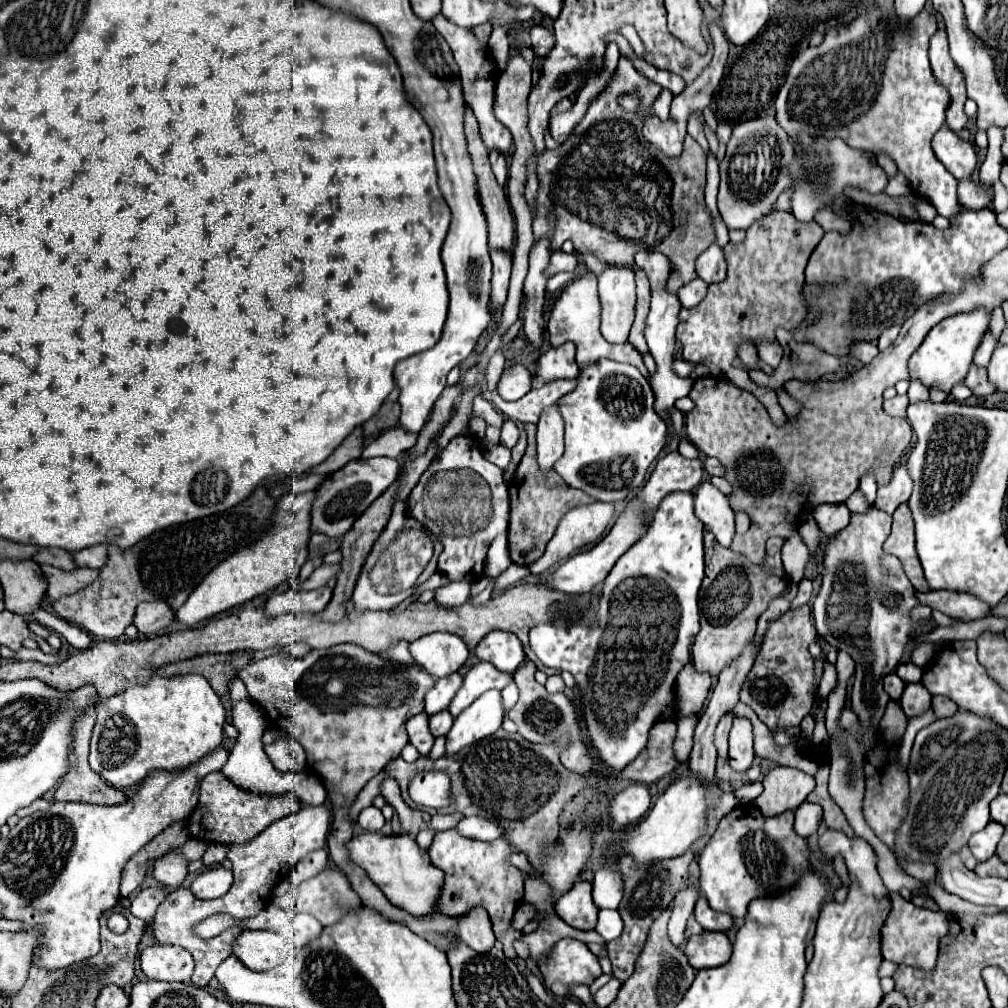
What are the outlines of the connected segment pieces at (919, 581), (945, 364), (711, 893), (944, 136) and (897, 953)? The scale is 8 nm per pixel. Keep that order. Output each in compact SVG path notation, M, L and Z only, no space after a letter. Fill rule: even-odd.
M903 503L897 507L897 511L893 513L893 531L889 535L889 539L885 541L885 553L895 555L901 565L903 571L907 573L911 585L917 591L929 591L929 585L923 577L923 569L919 563L919 557L915 553L915 527L913 527L913 517L909 507Z
M975 309L971 313L953 315L941 321L937 327L929 331L921 347L909 359L909 375L913 381L921 381L925 387L933 387L949 393L953 385L961 383L969 371L973 361L973 353L979 347L985 331L989 327L989 311Z
M737 805L729 815L725 815L709 843L701 849L697 863L701 867L699 887L705 893L711 909L719 913L729 913L731 917L747 917L747 905L759 897L777 897L783 891L797 885L797 881L811 871L809 847L793 831L793 811L785 811L777 817L765 817L755 805Z
M941 127L931 143L937 159L947 167L957 180L973 175L977 167L977 153L975 145L969 141L959 139L959 135L947 127Z
M899 893L891 895L891 911L881 931L881 953L893 963L905 963L923 971L931 971L937 963L939 939L949 931L949 915L941 911L931 911L915 907L911 901L905 901Z

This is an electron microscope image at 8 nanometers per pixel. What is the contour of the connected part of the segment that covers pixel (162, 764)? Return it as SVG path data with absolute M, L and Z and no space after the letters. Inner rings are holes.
M197 675L185 677L151 677L147 685L129 685L127 691L117 693L105 699L97 707L97 723L93 727L91 737L91 769L111 787L125 789L131 785L139 785L153 771L183 771L197 763L201 757L215 751L223 741L223 725L225 725L225 707L221 699L213 693L209 681Z

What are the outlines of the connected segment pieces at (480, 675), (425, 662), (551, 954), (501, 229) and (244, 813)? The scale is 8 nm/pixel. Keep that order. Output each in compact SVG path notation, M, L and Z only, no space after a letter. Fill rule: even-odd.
M477 663L473 665L463 681L463 687L457 691L455 699L449 705L449 713L453 717L459 717L459 713L463 709L467 709L481 693L489 691L489 689L503 689L513 681L511 675L505 675L501 671L497 671L491 663Z
M433 633L421 637L409 645L409 653L435 679L459 671L469 657L469 649L461 637L451 633Z
M577 939L557 941L545 955L545 961L537 961L547 989L557 997L571 997L571 985L591 985L603 971L599 959Z
M467 107L467 113L465 113L465 137L467 137L469 155L473 159L475 173L477 173L477 179L479 179L479 197L481 197L483 211L485 211L487 223L489 223L489 247L491 249L507 249L507 251L511 251L513 235L515 235L515 221L513 221L513 215L511 215L511 207L509 207L509 201L505 197L505 189L501 185L497 185L497 181L495 181L495 175L491 171L491 165L489 165L489 149L481 141L479 125L477 125L477 121L475 121L475 117L473 117L469 107Z
M213 771L203 779L199 805L193 809L187 823L191 835L197 835L199 839L215 841L223 845L235 845L253 839L273 821L297 813L299 809L301 809L301 801L293 793L281 793L281 795L251 793L231 783L221 771Z

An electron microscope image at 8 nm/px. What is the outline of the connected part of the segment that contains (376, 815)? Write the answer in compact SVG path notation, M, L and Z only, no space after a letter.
M367 807L367 809L363 809L363 811L359 813L357 823L359 823L359 827L363 827L365 831L379 831L379 829L385 825L385 819L383 819L381 809L377 809L377 807Z

